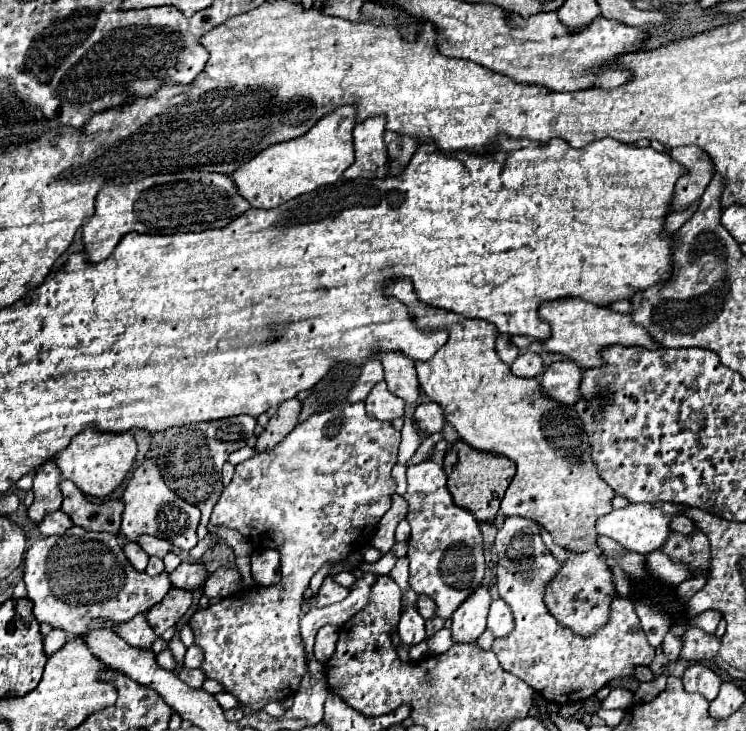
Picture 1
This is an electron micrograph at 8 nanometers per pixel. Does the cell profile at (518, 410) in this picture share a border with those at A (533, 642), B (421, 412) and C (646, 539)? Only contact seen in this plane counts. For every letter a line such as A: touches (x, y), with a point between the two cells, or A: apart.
A: touches (528, 518)
B: touches (442, 408)
C: touches (597, 519)

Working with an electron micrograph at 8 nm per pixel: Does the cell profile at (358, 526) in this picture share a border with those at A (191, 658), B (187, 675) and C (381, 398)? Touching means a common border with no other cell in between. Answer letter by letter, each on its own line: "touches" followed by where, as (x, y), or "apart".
A: touches (202, 654)
B: touches (203, 673)
C: touches (373, 416)

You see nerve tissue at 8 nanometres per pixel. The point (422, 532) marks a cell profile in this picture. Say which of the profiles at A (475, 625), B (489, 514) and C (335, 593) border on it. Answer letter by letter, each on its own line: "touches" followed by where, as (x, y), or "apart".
A: touches (466, 599)
B: touches (452, 497)
C: apart

